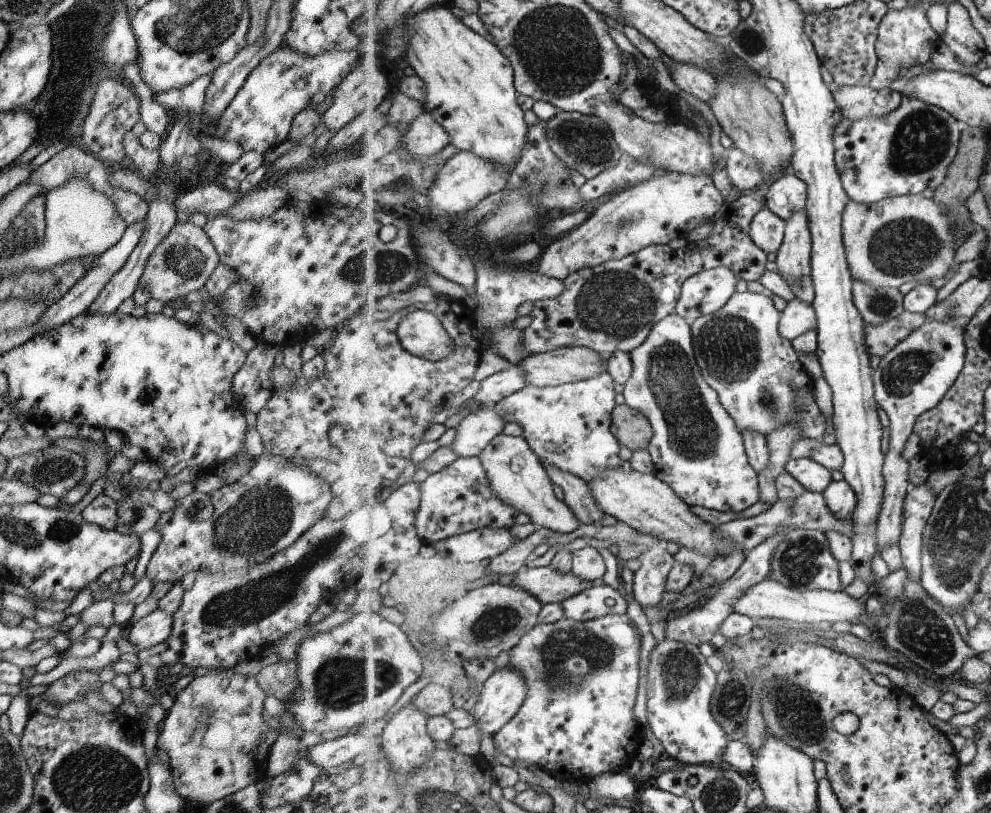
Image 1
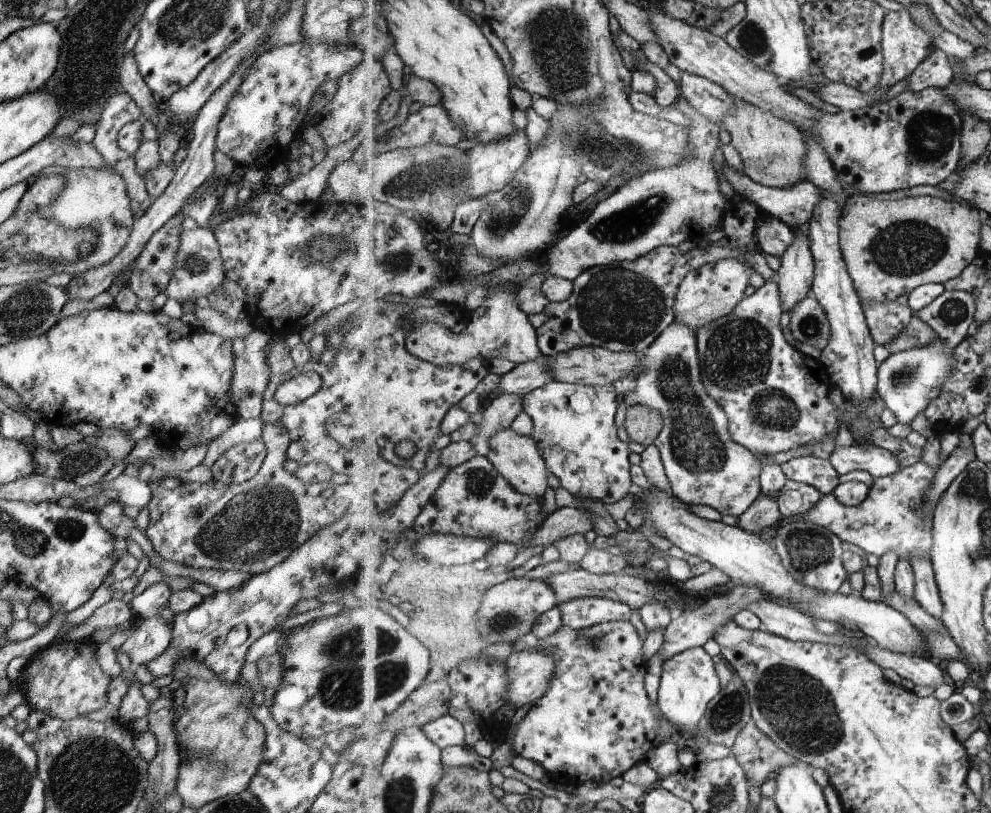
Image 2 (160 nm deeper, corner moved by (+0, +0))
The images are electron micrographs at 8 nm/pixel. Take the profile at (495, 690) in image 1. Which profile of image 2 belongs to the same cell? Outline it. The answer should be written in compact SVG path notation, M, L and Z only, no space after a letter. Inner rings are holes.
M524 648L507 658L510 685L506 697L514 709L534 704L549 690L556 677L556 660L545 649Z

